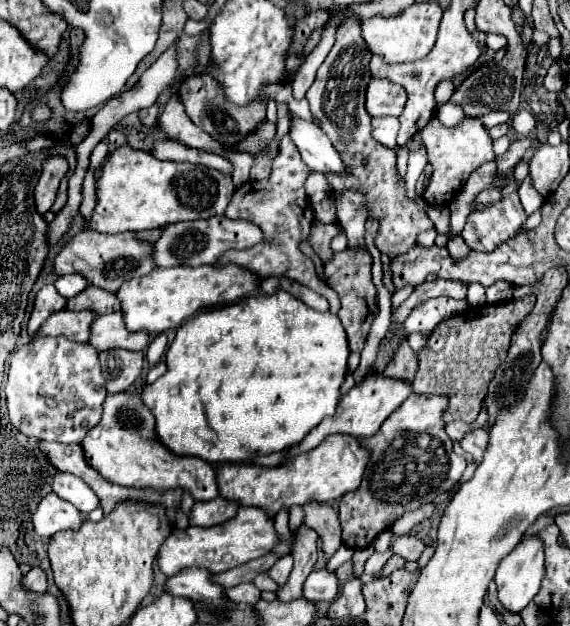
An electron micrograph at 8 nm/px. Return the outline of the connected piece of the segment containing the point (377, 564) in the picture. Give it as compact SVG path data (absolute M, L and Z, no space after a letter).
M389 551L389 553L373 553L369 559L367 559L367 563L365 563L365 573L369 573L369 575L373 575L373 573L377 573L381 567L383 567L383 563L389 559L393 555L393 551Z

